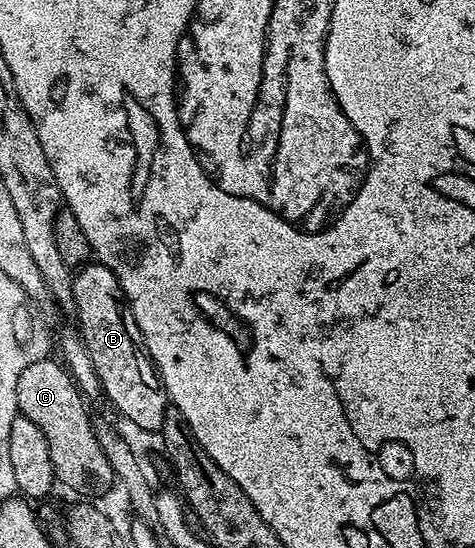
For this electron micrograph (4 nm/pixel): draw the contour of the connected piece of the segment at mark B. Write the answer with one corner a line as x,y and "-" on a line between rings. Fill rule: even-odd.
88,263
78,270
73,277
73,295
75,296
74,320
79,320
77,332
83,338
85,347
89,347
89,359
93,359
93,367
97,367
97,379
101,379
103,397
111,400
111,405
127,421
132,421
139,429
147,433
158,434
165,423
165,415
169,408
167,390
159,380
159,371
151,362
151,356
143,348
143,336
137,327
137,319
133,319
133,311
123,293
121,283
109,267
98,263

